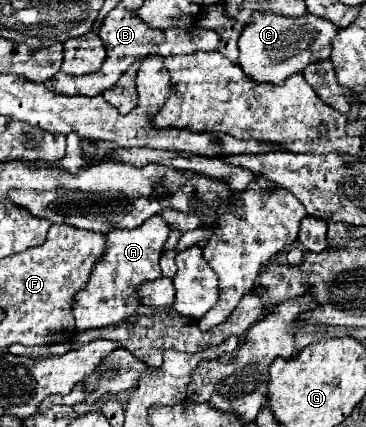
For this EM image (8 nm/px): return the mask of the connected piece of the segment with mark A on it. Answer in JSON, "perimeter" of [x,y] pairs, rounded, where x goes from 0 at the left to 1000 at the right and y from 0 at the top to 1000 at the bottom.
{"perimeter":[[[429,504],[429,508],[407,508],[385,532],[363,541],[303,541],[292,550],[292,569],[276,607],[265,607],[232,677],[216,681],[199,705],[210,775],[314,761],[347,747],[352,738],[363,738],[385,719],[374,677],[385,672],[391,658],[440,649],[434,602],[451,588],[451,564],[462,555],[462,541],[467,541],[462,527],[445,518],[440,504]]]}

